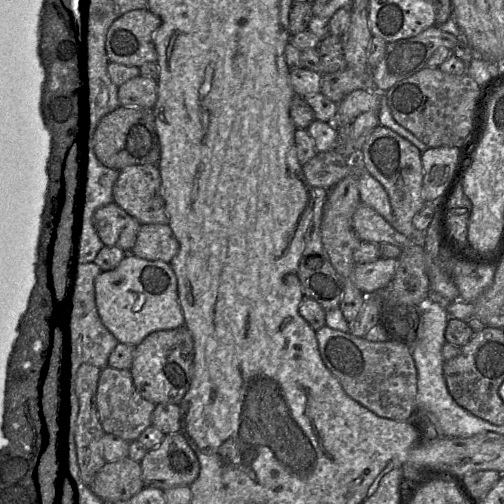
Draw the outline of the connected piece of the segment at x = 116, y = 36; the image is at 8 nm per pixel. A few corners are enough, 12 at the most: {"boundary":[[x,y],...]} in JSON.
{"boundary":[[149,9],[117,18],[106,36],[109,61],[157,62],[161,18]]}

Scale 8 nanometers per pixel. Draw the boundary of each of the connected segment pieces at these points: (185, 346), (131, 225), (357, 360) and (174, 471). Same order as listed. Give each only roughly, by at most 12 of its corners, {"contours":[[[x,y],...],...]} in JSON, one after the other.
{"contours":[[[182,326],[135,346],[130,372],[154,404],[180,404],[194,344]],[[112,202],[93,222],[105,246],[130,253],[141,227]],[[326,325],[322,361],[379,417],[414,419],[406,340],[371,342]],[[181,433],[166,434],[140,461],[144,487],[167,490],[197,478]]]}

